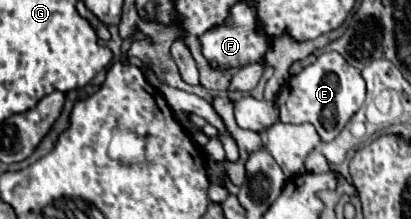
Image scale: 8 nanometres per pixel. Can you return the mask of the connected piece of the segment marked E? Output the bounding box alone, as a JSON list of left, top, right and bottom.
[276,52,366,142]

